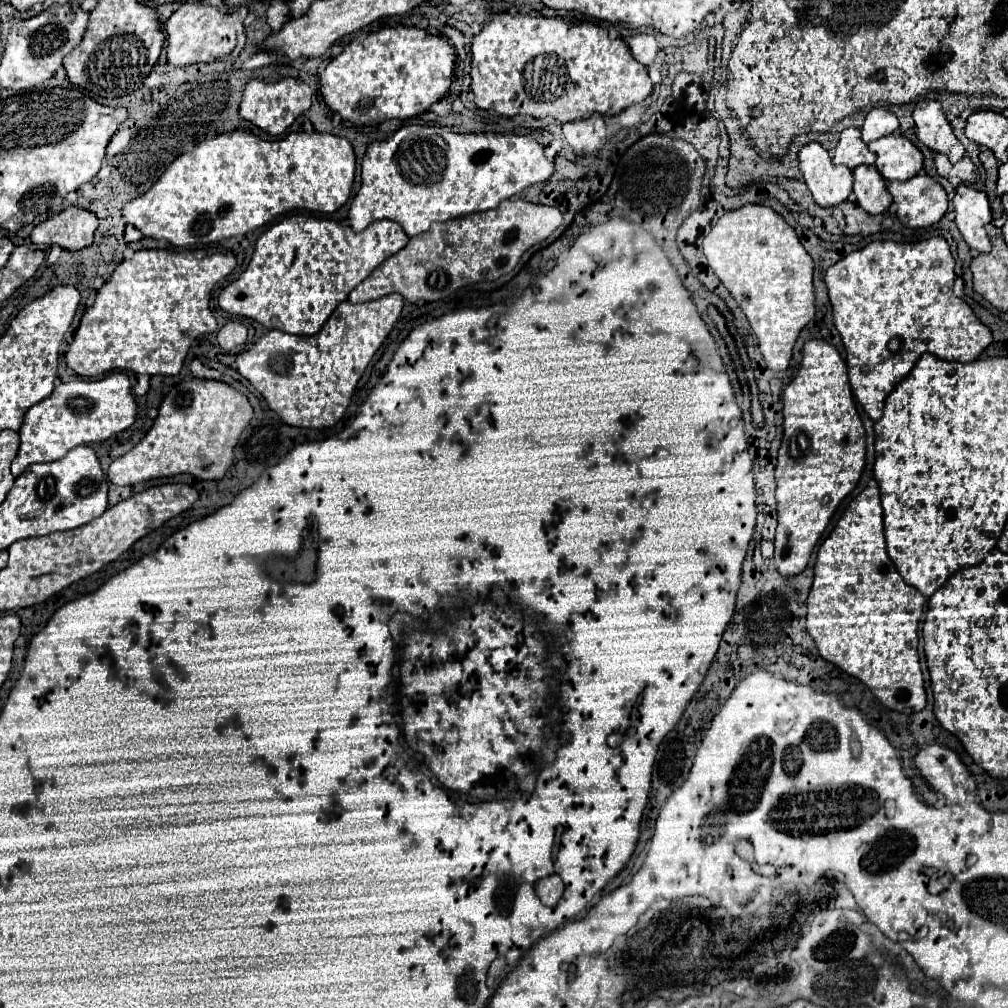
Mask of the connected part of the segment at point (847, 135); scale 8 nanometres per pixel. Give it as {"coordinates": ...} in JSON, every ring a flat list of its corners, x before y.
{"coordinates":[[846,128,840,134,840,142,834,148,834,158,836,164,844,164,850,170,854,170,860,164,874,164,876,156,868,150,868,146,862,142,860,138,860,130,858,128]]}

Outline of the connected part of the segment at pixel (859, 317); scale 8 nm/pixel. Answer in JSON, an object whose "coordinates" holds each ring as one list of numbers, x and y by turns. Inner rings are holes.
{"coordinates":[[934,236,912,244,892,240,872,242,866,248,844,256,828,268,826,286,834,310,834,324,846,346,850,386,856,400,872,420,878,420,882,416,886,396,914,368,916,360,922,354,928,352,942,360,972,362,992,342,992,332,974,316,972,308,960,298,956,298,952,294,952,288,948,288,948,282,954,280,954,258,950,254,948,242,942,236],[892,338,900,338,898,352,888,350,888,342]]}

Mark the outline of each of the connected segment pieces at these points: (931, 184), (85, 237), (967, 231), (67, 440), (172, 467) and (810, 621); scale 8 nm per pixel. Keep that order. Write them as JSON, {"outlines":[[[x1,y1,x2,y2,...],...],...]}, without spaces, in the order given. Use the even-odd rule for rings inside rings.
{"outlines":[[[916,174,904,182,888,182,888,192,898,206,896,214,900,222,908,228,928,228,948,210,944,188,928,174]],[[68,206,60,214,54,214,42,224,38,224,30,234,30,240,32,244,42,246,56,244,64,250,82,250,92,244,96,228,98,218,92,212]],[[960,184,954,196,956,226,962,232,966,244,976,252,990,252,990,240,986,236,986,224,992,220,992,210,986,192,978,192]],[[124,372,106,374,100,380,74,380,58,382,54,392,42,402,34,404,20,428,20,450,12,462,12,474,20,476,34,462,60,460,74,446,104,442,112,434,118,434,132,426,136,418,136,402,132,396,130,380]],[[182,380,166,394,158,418,142,442,110,464,108,478,116,486,132,486,182,472,202,480,220,480,232,466,234,446,250,420,252,406,242,392,220,380]],[[868,486,850,502,836,528,820,546,818,560,814,566,814,584,806,604,808,634,816,642,818,654,826,662,862,680,872,690,872,694,890,710,902,714,924,710,926,690,918,662,918,622,922,618,926,598,902,580,902,576,896,572,892,560,886,554,878,486]]]}

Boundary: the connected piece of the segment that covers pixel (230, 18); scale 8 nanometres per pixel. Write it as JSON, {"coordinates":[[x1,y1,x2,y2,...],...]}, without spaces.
{"coordinates":[[182,2,180,8,164,22,164,32,168,40,168,64,186,66,196,62,212,60,236,60,244,48,244,18,248,14,246,6,238,6,232,12,220,12,214,6,202,2]]}

